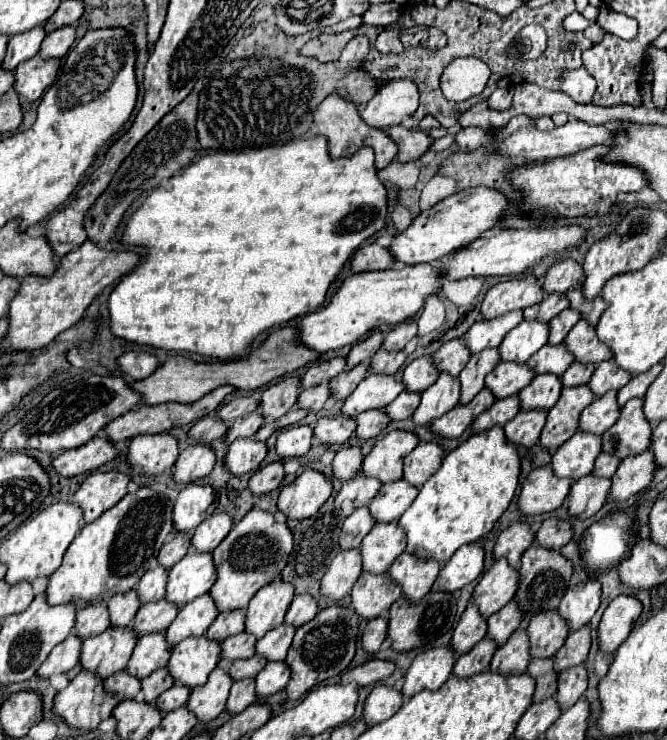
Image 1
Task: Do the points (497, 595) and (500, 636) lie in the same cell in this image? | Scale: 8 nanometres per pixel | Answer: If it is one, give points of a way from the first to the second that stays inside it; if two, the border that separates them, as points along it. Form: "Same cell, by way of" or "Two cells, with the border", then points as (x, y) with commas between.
Two cells, with the border (488, 619), (489, 616), (491, 616), (491, 614), (498, 612), (501, 608), (503, 608), (503, 606), (506, 606), (512, 599), (514, 599)

